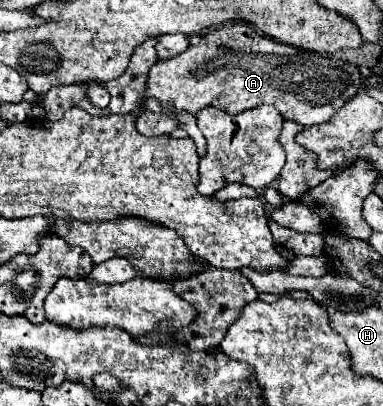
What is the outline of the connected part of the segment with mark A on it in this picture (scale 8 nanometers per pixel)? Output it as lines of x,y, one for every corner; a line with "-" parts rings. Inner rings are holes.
231,23
229,27
219,27
209,31
207,35
201,35
201,41
197,45
189,45
187,51
173,59
157,61
153,69
149,71
147,77
147,87
145,93
139,101
137,117
135,117
135,127
141,135
145,137
157,137
169,133
169,129
179,127
177,115
187,111
191,115
197,115
205,107
219,107
227,113
243,113
247,109
253,109
257,105
275,105
277,111
283,115
285,121
295,121
303,127
311,127
317,123
327,121
337,109
341,109
359,89
361,83
361,73
357,67
349,65
343,59
337,59
333,53
321,55
321,53
309,53
305,49
297,49
279,41
273,41
253,29
249,23
-
153,97
161,103
163,111
161,113
149,113
145,109
145,101

